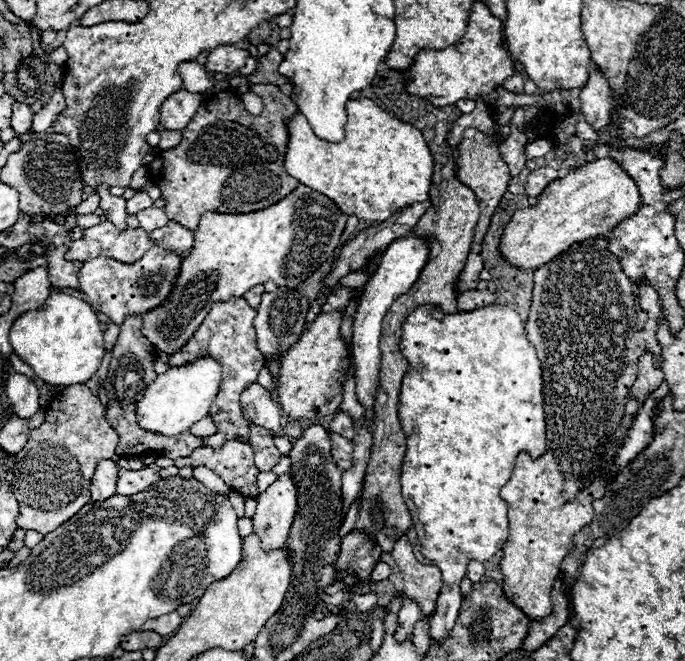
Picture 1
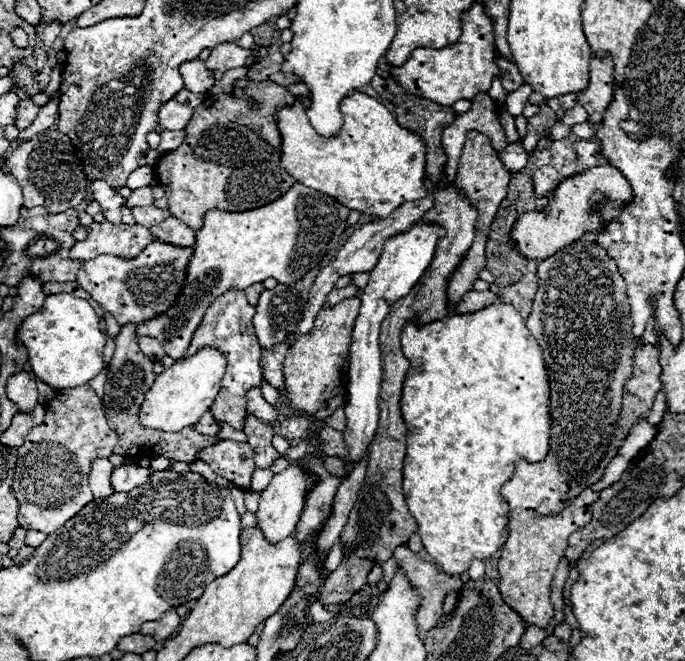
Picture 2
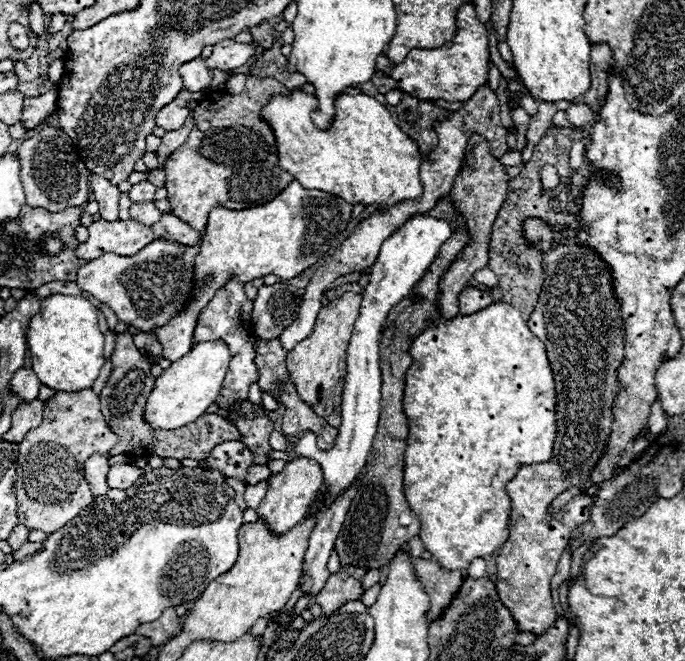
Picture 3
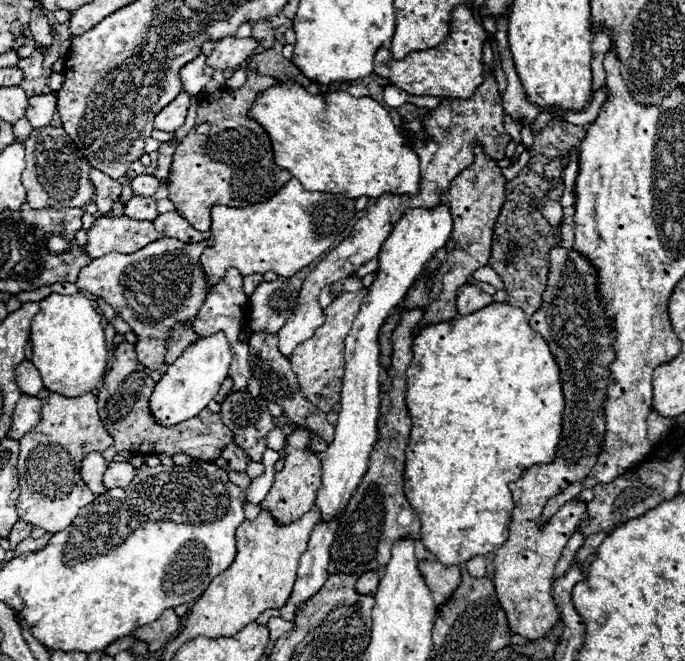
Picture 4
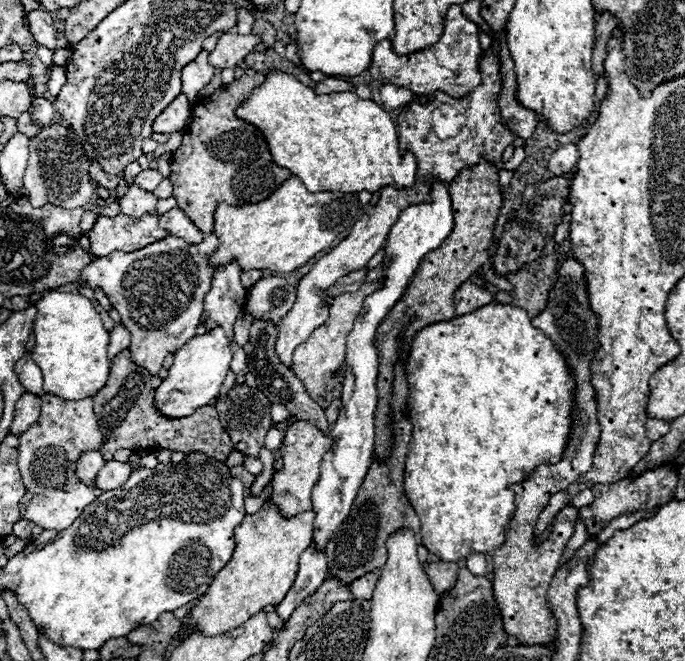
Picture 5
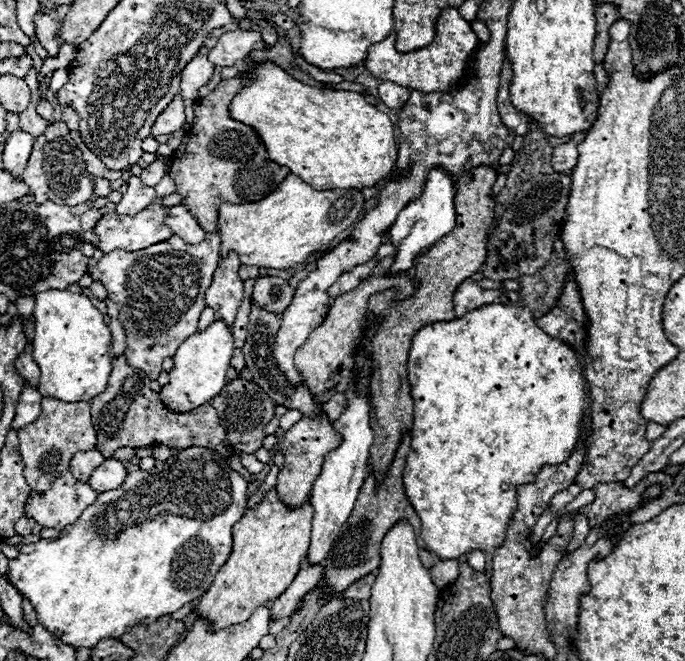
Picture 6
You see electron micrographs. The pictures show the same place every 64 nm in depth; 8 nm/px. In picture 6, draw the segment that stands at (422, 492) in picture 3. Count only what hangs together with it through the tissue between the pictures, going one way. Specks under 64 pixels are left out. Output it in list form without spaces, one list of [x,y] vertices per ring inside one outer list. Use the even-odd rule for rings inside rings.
[[[486,304],[468,312],[462,318],[454,318],[452,322],[436,322],[436,324],[428,324],[428,328],[420,328],[414,334],[410,346],[408,382],[414,400],[414,424],[410,432],[412,438],[410,452],[404,468],[404,488],[410,504],[414,506],[416,514],[422,520],[422,534],[420,534],[422,540],[426,542],[428,550],[442,560],[456,560],[472,550],[486,552],[490,548],[498,548],[504,542],[504,532],[512,520],[512,514],[516,512],[516,496],[518,496],[516,486],[532,484],[532,480],[536,480],[536,474],[542,470],[542,466],[560,464],[568,460],[578,444],[582,430],[582,416],[586,414],[586,406],[588,406],[586,378],[578,354],[566,342],[556,340],[548,336],[544,330],[540,330],[530,309],[514,304]]]

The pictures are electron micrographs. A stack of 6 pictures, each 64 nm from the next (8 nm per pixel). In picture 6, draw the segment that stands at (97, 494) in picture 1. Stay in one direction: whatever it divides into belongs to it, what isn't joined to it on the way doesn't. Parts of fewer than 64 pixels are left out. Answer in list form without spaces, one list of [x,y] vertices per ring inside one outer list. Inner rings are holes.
[[[86,450],[86,452],[76,452],[70,460],[70,472],[76,476],[80,482],[88,482],[88,476],[92,474],[92,468],[100,466],[106,458],[98,450]]]

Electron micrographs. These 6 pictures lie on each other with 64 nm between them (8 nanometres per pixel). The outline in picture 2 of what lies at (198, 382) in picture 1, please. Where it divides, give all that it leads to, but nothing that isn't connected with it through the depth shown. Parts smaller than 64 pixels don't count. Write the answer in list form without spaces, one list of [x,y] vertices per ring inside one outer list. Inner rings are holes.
[[[204,346],[200,352],[174,362],[162,374],[156,376],[144,404],[140,406],[140,424],[146,428],[156,428],[164,432],[178,432],[186,426],[196,424],[204,412],[210,410],[216,394],[220,392],[220,382],[226,372],[226,354]]]

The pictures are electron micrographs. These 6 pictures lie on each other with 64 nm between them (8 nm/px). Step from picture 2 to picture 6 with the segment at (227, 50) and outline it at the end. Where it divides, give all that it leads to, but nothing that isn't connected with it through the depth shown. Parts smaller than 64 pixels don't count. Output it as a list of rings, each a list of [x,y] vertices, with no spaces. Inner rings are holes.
[[[236,28],[232,32],[226,32],[218,38],[216,46],[210,50],[208,60],[212,60],[212,64],[226,68],[226,66],[234,66],[238,64],[244,56],[248,56],[254,48],[254,44],[262,40],[260,32],[254,30],[242,30]]]

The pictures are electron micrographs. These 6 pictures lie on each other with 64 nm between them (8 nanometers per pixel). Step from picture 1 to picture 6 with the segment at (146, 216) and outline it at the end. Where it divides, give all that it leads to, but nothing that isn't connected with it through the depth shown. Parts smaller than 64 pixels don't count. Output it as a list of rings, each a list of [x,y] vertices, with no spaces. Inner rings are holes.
[[[132,176],[128,180],[128,190],[124,192],[122,200],[116,204],[116,212],[118,214],[130,214],[130,216],[134,216],[136,212],[140,212],[148,204],[152,204],[152,200],[156,200],[154,188],[142,184],[142,180],[138,176]]]

